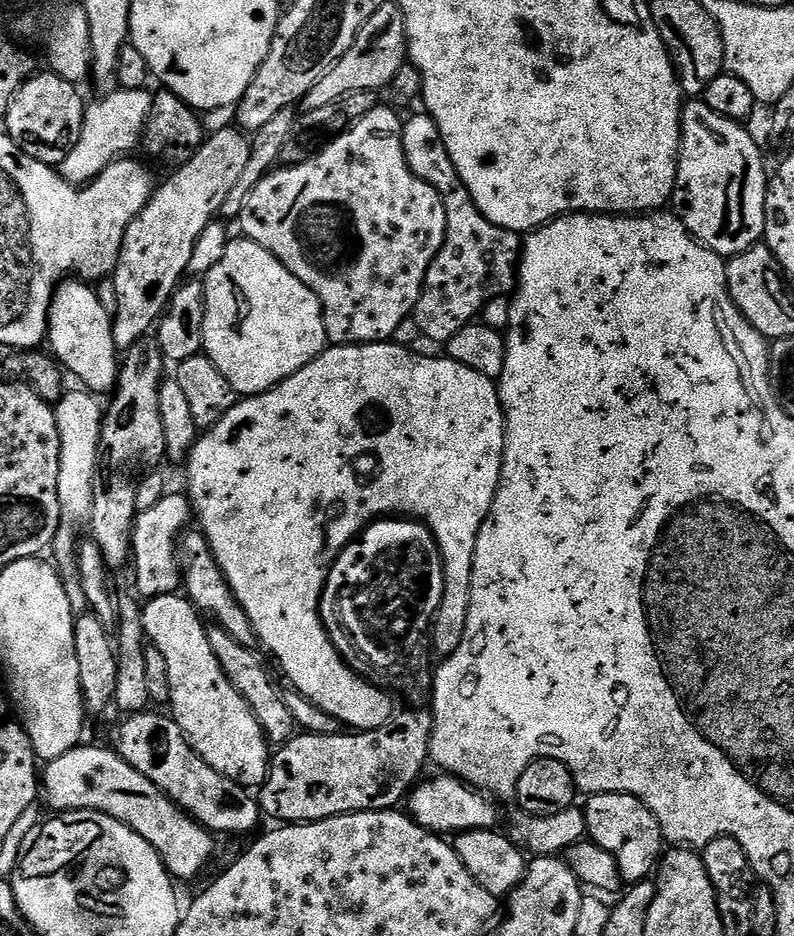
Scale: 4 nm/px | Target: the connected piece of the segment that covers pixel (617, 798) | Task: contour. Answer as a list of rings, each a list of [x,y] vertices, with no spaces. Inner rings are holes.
[[[602,792],[593,795],[589,800],[592,801],[584,808],[584,824],[588,827],[587,839],[591,840],[593,844],[602,846],[602,850],[614,854],[620,867],[621,881],[639,882],[649,879],[657,871],[662,853],[666,848],[666,841],[660,829],[658,818],[654,818],[652,811],[637,796],[631,796],[628,792]]]

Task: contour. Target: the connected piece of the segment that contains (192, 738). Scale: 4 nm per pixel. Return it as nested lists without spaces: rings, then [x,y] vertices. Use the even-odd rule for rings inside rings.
[[[180,594],[153,596],[143,605],[144,635],[166,658],[170,715],[202,759],[218,774],[256,790],[268,778],[270,745],[258,718],[210,650],[208,628],[191,600]]]

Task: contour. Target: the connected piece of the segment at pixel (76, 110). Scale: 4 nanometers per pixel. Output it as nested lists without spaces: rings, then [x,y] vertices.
[[[45,70],[41,76],[29,76],[27,82],[14,94],[8,113],[2,118],[9,138],[38,162],[60,165],[82,134],[86,100],[80,97],[76,88],[79,87],[73,81],[64,80],[51,70]]]

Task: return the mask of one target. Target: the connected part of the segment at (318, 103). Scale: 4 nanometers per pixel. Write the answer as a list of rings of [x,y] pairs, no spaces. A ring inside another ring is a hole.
[[[385,2],[376,13],[361,27],[358,38],[342,54],[338,62],[310,86],[302,101],[303,111],[322,110],[322,106],[330,106],[330,102],[338,102],[342,94],[354,94],[354,90],[366,90],[367,92],[380,92],[387,89],[392,83],[394,74],[406,62],[408,56],[408,31],[402,10],[395,2]]]

